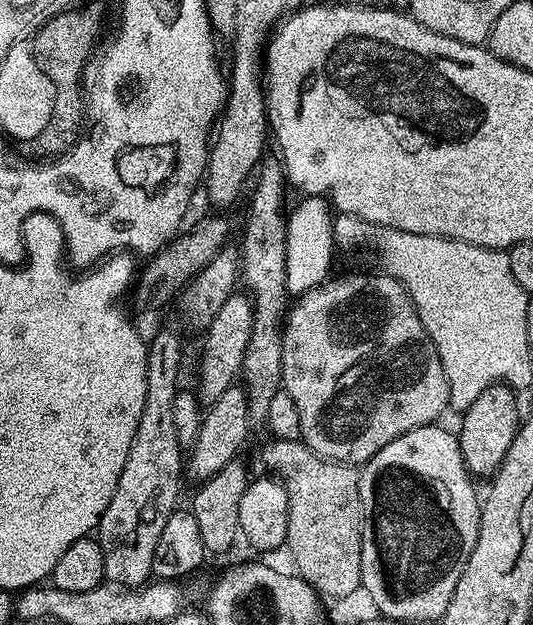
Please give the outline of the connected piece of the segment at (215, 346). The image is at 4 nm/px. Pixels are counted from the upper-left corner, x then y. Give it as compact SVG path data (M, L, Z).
M234 292L218 308L212 322L206 328L208 334L204 338L204 352L200 358L200 390L198 397L205 407L210 407L241 377L243 356L250 342L251 326L254 320L253 299L247 293Z

